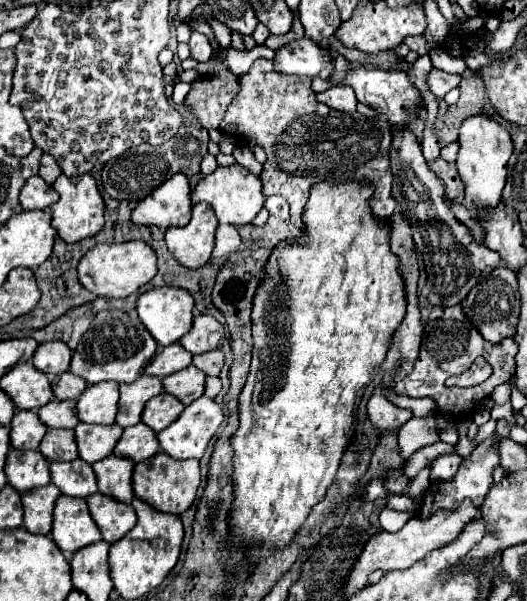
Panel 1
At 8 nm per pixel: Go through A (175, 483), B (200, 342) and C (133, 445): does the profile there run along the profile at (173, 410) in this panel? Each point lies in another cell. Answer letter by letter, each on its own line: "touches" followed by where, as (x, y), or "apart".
A: apart
B: apart
C: touches (149, 427)

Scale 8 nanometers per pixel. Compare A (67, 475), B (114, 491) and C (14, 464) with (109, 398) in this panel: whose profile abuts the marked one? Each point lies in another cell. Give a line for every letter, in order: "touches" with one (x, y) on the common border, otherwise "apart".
A: apart
B: apart
C: apart

